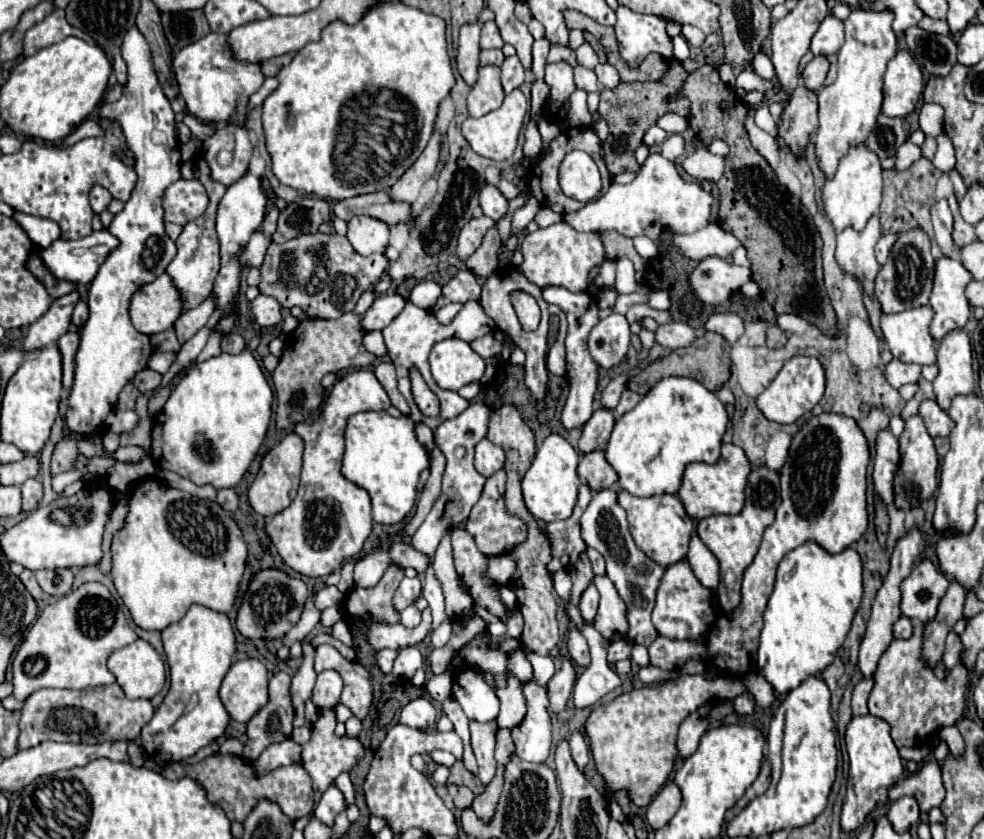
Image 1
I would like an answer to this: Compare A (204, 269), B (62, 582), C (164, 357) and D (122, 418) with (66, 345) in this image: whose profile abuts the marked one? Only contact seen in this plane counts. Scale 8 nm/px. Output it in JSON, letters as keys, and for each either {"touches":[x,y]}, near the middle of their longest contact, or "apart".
{"A":"apart","B":"apart","C":"apart","D":"apart"}

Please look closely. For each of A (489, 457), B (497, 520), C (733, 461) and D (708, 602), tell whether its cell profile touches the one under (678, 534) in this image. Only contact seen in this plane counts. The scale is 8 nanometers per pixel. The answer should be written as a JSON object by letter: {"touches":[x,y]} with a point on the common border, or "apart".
{"A":"apart","B":"apart","C":{"touches":[684,508]},"D":{"touches":[674,562]}}

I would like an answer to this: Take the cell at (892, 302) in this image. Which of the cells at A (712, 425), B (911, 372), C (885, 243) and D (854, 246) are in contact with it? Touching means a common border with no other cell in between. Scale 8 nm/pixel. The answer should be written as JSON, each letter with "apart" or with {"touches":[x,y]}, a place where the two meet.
{"A":"apart","B":"apart","C":{"touches":[890,251]},"D":{"touches":[877,274]}}

